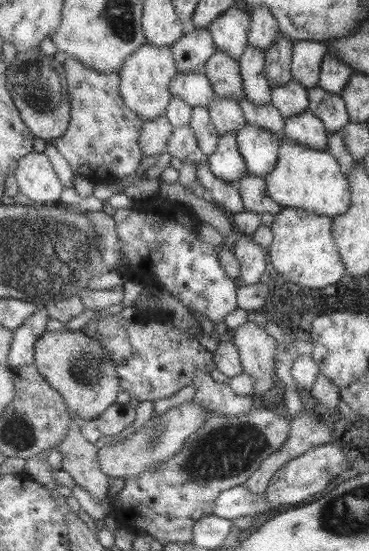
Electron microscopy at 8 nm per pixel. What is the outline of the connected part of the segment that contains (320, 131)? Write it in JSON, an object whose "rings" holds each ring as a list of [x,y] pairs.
{"rings":[[[310,108],[298,116],[287,118],[284,134],[300,145],[328,150],[328,136],[330,133],[326,130],[326,125],[315,116]]]}

